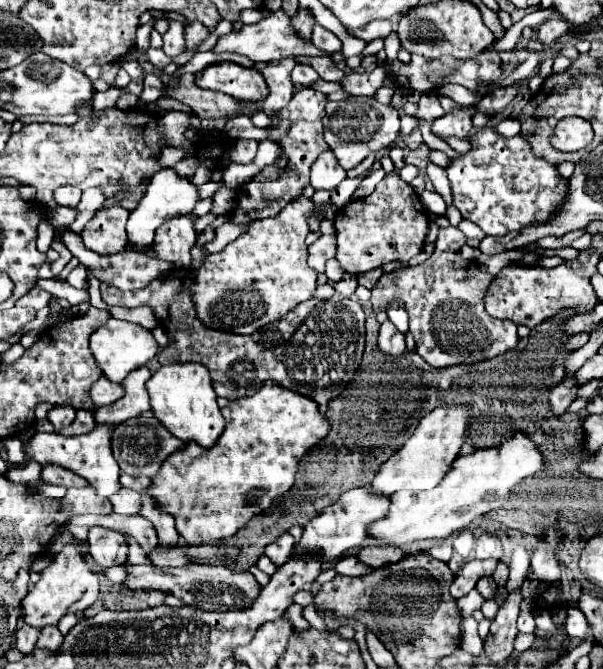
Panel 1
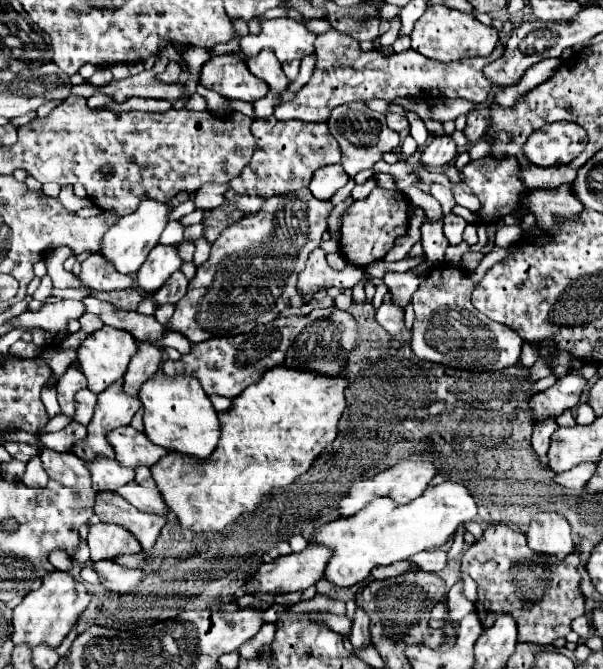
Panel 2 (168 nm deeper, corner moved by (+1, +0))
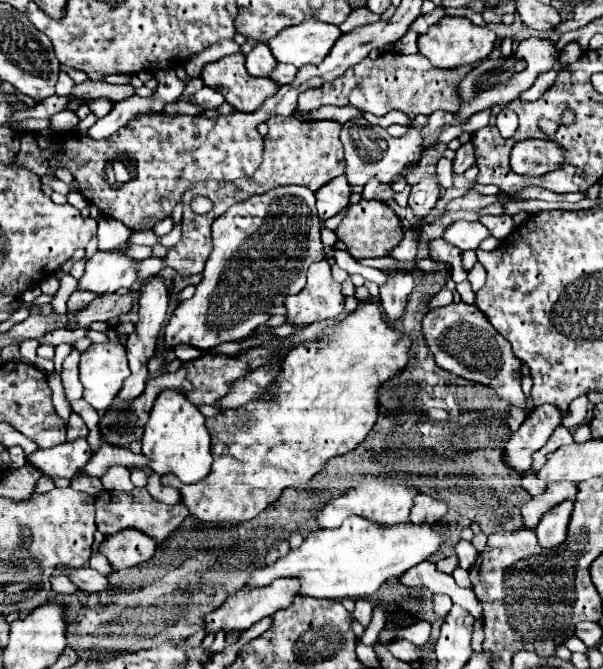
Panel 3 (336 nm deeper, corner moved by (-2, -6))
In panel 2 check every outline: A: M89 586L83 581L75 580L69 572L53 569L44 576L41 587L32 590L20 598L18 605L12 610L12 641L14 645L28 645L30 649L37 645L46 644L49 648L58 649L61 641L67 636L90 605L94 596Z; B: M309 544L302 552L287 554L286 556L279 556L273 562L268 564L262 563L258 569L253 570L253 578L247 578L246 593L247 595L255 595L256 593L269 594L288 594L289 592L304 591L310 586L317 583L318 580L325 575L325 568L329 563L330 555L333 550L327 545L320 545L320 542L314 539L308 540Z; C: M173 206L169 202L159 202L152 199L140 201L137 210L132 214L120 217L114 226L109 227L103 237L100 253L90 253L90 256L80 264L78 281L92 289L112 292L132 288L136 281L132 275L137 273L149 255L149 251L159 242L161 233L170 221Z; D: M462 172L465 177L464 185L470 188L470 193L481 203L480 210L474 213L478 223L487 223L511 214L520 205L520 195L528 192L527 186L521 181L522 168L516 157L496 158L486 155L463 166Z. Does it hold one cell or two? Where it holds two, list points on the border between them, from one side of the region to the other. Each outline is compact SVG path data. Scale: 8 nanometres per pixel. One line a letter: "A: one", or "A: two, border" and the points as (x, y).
A: one
B: one
C: two, border (99, 253), (119, 271), (131, 275)
D: one

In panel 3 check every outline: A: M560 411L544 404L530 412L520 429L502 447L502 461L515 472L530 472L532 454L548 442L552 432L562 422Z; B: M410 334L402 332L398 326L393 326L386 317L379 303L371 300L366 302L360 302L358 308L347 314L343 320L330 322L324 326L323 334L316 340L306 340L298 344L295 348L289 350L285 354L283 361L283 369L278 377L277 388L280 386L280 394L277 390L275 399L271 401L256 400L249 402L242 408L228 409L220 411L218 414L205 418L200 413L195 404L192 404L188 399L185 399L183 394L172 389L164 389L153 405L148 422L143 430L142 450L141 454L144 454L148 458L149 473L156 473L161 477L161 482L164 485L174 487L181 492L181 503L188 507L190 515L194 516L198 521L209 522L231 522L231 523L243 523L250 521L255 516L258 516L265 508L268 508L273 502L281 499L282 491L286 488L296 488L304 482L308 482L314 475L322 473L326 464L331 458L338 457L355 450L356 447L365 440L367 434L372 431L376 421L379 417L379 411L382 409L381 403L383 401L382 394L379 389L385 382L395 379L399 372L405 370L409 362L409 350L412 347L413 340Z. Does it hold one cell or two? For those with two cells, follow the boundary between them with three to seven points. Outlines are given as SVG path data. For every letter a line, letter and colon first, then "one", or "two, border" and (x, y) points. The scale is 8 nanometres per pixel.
A: one
B: two, border (205, 418), (212, 451), (208, 473), (191, 483), (184, 483), (170, 473), (161, 477)

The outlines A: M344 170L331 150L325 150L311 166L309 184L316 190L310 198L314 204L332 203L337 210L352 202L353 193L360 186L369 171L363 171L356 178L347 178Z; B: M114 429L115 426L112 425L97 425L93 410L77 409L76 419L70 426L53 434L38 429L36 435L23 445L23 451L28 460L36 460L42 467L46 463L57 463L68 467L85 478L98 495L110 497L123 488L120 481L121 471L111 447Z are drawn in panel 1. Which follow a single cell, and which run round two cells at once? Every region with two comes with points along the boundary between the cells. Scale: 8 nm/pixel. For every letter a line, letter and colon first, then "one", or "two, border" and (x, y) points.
A: two, border (346, 178), (334, 188), (316, 190)
B: two, border (96, 424), (88, 433), (73, 436), (58, 433)

